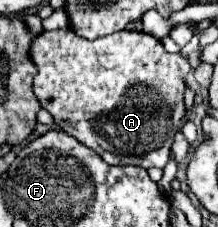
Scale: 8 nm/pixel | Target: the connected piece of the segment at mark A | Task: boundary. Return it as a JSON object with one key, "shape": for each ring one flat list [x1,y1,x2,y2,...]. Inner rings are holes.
{"shape":[[69,28,41,32,31,46,31,58,39,68,35,76,35,94,63,132,95,150,107,164,155,166,161,170,167,166,173,136,185,118,185,78,191,72,187,58,167,52,155,36,145,32,123,30,105,38,85,40]]}

